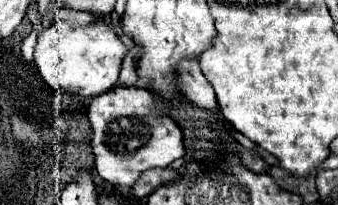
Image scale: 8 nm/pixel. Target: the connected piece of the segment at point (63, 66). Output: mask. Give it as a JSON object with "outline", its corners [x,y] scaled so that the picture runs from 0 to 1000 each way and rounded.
{"outline":[[[163,102],[109,180],[104,317],[151,424],[240,473],[287,473],[340,424],[370,268],[376,229],[352,200],[346,161],[305,112],[210,132],[192,102]]]}

